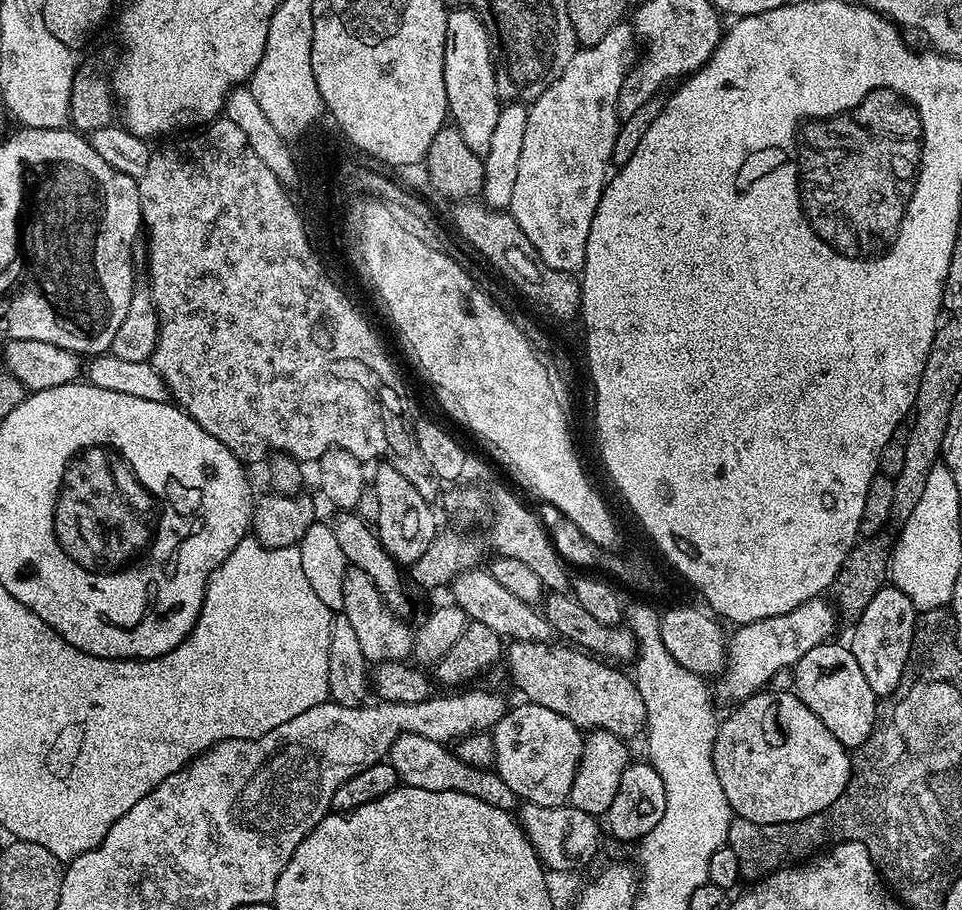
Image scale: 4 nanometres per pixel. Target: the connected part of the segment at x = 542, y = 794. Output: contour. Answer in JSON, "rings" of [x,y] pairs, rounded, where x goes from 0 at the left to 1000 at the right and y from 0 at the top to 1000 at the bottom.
{"rings":[[[541,771],[537,778],[529,777],[525,781],[524,788],[510,801],[509,808],[514,847],[544,882],[559,886],[590,884],[593,864],[597,862],[597,851],[601,846],[601,837],[607,823],[604,801],[593,793],[593,789],[584,789],[576,785],[576,780],[568,780],[568,776]]]}

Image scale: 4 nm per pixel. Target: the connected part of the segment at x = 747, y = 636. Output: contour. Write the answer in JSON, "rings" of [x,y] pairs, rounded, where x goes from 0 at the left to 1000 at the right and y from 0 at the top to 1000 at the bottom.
{"rings":[[[857,657],[842,659],[840,663],[821,670],[817,675],[809,675],[805,679],[792,679],[788,684],[768,687],[765,695],[756,700],[755,703],[755,729],[751,742],[747,744],[748,756],[753,759],[753,765],[760,771],[774,769],[778,765],[783,765],[786,760],[791,759],[795,754],[800,753],[801,746],[809,736],[814,734],[826,735],[828,727],[836,722],[846,710],[858,707],[861,699],[869,690],[870,669],[857,660]]]}

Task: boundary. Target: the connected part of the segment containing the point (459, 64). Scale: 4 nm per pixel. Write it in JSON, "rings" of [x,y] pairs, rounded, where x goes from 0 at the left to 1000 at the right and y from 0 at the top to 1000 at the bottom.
{"rings":[[[485,7],[471,8],[467,12],[464,33],[462,85],[466,126],[486,159],[502,169],[509,165],[509,152],[514,147],[514,138],[518,138],[518,125],[522,118],[516,93],[514,45],[499,16]]]}

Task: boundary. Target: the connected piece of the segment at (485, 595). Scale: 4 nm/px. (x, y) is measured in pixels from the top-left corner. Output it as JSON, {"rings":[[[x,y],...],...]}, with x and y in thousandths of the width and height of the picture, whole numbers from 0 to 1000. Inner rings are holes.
{"rings":[[[488,626],[478,630],[468,643],[470,649],[469,658],[476,665],[488,681],[502,684],[509,688],[509,692],[517,695],[522,701],[533,703],[564,703],[567,705],[575,702],[576,696],[572,684],[565,678],[564,671],[558,670],[554,665],[543,662],[526,648],[526,644],[511,634],[510,627]]]}

